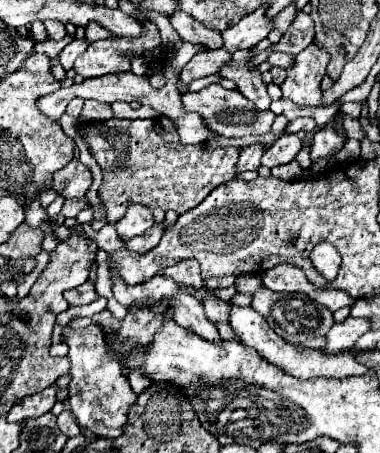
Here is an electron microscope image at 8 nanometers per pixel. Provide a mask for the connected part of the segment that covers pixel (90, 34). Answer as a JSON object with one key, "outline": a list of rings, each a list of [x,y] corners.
{"outline":[[[91,22],[85,27],[85,38],[90,42],[100,39],[115,37],[110,31],[103,28],[96,22]]]}

